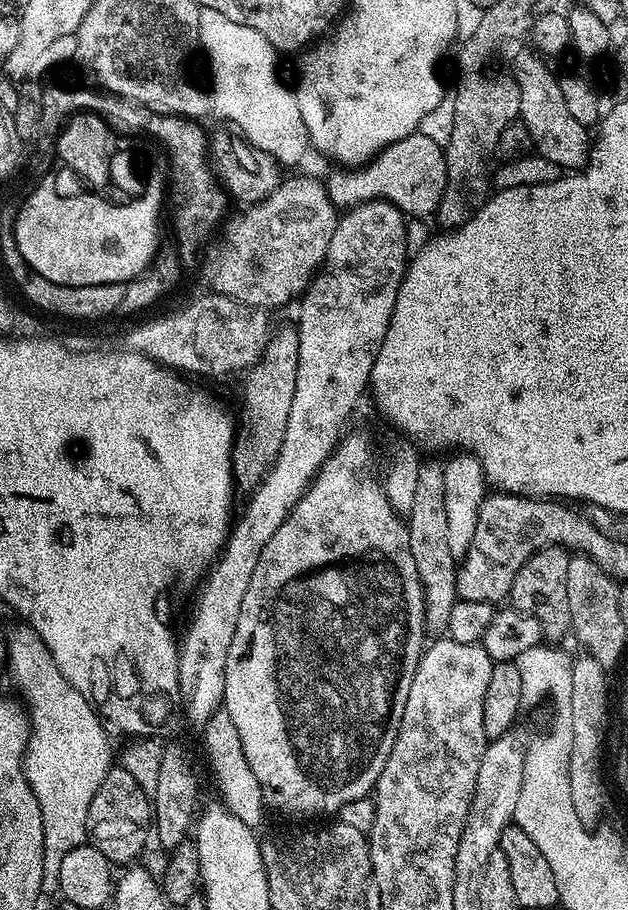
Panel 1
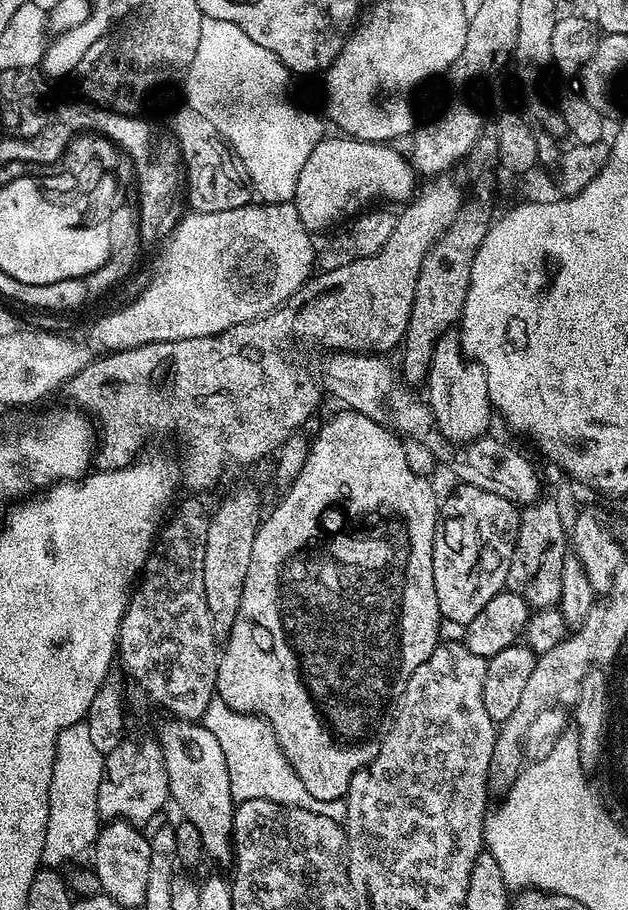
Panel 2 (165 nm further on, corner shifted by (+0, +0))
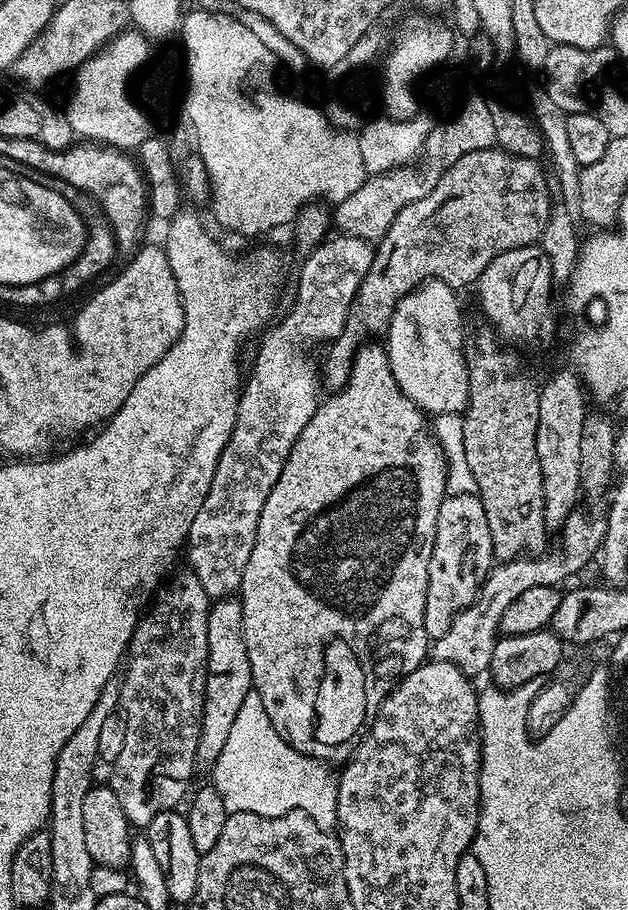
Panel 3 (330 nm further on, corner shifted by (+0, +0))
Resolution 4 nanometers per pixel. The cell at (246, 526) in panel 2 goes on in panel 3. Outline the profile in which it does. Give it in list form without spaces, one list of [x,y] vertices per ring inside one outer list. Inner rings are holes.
[[[220,598],[209,607],[206,618],[206,650],[206,690],[196,758],[201,765],[212,766],[222,754],[222,746],[226,746],[226,737],[234,726],[238,709],[242,707],[242,702],[246,702],[246,694],[254,691],[239,599]]]

